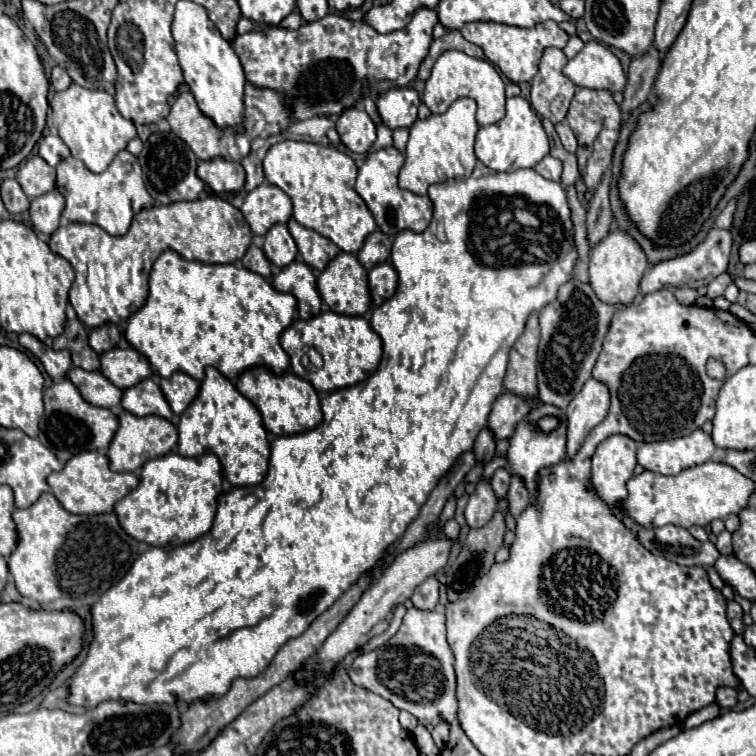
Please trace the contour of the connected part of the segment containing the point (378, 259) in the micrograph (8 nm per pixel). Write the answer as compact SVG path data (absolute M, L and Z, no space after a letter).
M376 230L364 240L364 246L358 252L358 260L366 270L372 270L376 264L382 264L390 258L390 248L392 248L390 238Z

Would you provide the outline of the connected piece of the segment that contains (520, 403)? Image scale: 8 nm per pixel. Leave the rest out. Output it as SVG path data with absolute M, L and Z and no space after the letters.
M504 392L492 406L486 428L496 436L496 440L506 440L512 436L514 426L528 414L530 402L518 398L516 394Z

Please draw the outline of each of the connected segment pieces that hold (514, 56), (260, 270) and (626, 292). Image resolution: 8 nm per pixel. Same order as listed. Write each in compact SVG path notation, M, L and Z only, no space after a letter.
M546 20L540 22L532 28L516 28L516 26L506 26L506 24L496 24L496 22L470 22L466 24L462 30L462 36L480 46L486 54L486 58L512 82L522 84L522 82L532 82L532 78L538 72L538 64L540 64L540 56L544 54L546 48L554 46L554 48L564 48L568 42L568 34L558 26L558 22L554 20Z
M254 244L244 254L242 266L252 270L252 272L256 272L256 274L260 274L260 276L264 276L264 278L270 278L270 260L264 256L262 248L258 248Z
M612 230L604 240L600 240L590 250L590 286L594 288L596 296L608 304L630 304L632 298L638 294L640 278L648 266L648 256L644 254L642 246L626 232Z

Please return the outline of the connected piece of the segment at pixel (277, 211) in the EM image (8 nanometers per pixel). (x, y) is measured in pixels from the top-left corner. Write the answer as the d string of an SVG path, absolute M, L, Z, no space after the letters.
M260 184L246 194L242 214L254 234L264 236L272 224L286 224L292 216L290 198L272 184Z

